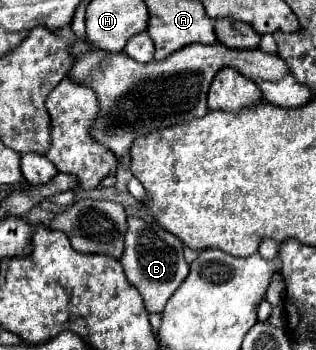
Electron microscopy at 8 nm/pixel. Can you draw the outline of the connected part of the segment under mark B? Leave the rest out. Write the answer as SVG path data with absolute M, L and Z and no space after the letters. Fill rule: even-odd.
M128 217L126 249L120 263L124 267L130 285L134 285L140 291L148 313L162 313L166 301L172 297L172 293L180 287L180 283L188 275L188 263L184 261L182 255L182 241L172 233L164 231L162 227L146 223L144 219L138 217Z

